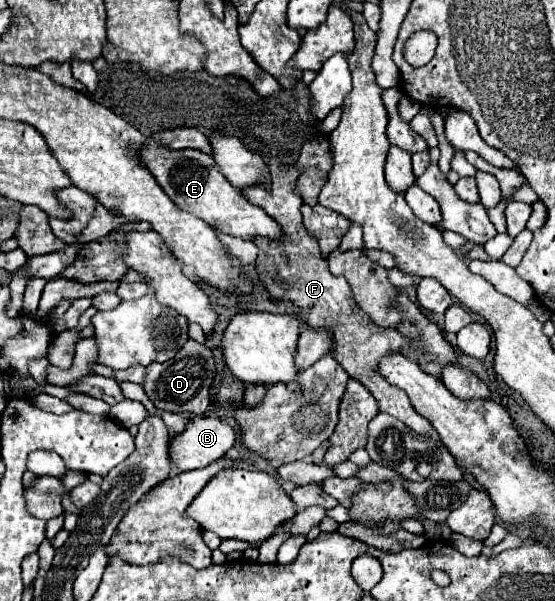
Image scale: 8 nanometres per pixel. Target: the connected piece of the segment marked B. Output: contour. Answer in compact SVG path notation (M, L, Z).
M194 417L184 433L170 439L170 459L178 471L210 465L236 445L238 433L218 417Z

